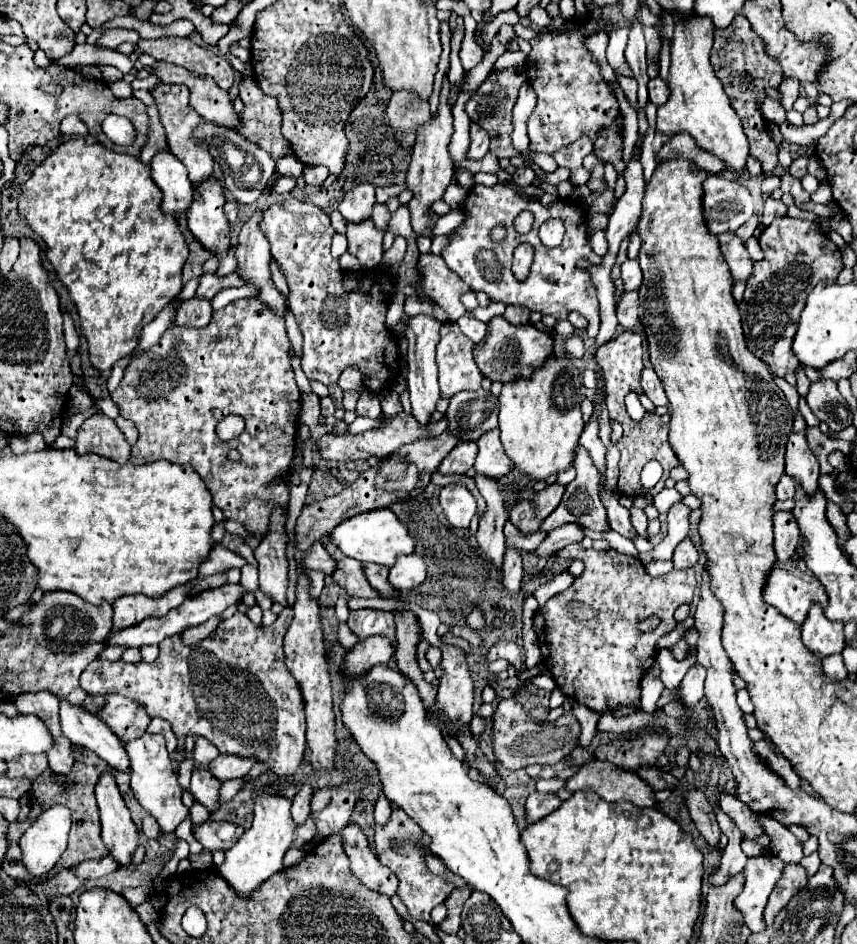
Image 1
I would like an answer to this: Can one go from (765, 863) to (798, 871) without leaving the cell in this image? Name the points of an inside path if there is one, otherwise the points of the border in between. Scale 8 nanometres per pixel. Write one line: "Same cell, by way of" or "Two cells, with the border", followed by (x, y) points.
Two cells, with the border (767, 927), (767, 924), (764, 922), (763, 913), (770, 894), (774, 891), (776, 884), (778, 884), (782, 877), (785, 863)

